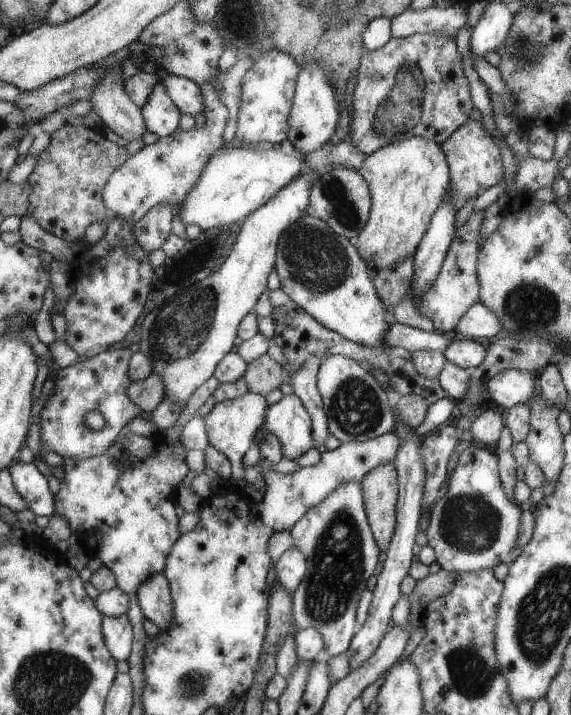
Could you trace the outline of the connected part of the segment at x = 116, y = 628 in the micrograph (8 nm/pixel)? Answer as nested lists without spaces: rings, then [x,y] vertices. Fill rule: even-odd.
[[[125,614],[117,617],[103,617],[101,631],[104,634],[104,644],[112,658],[116,661],[126,661],[131,650],[131,624]]]

